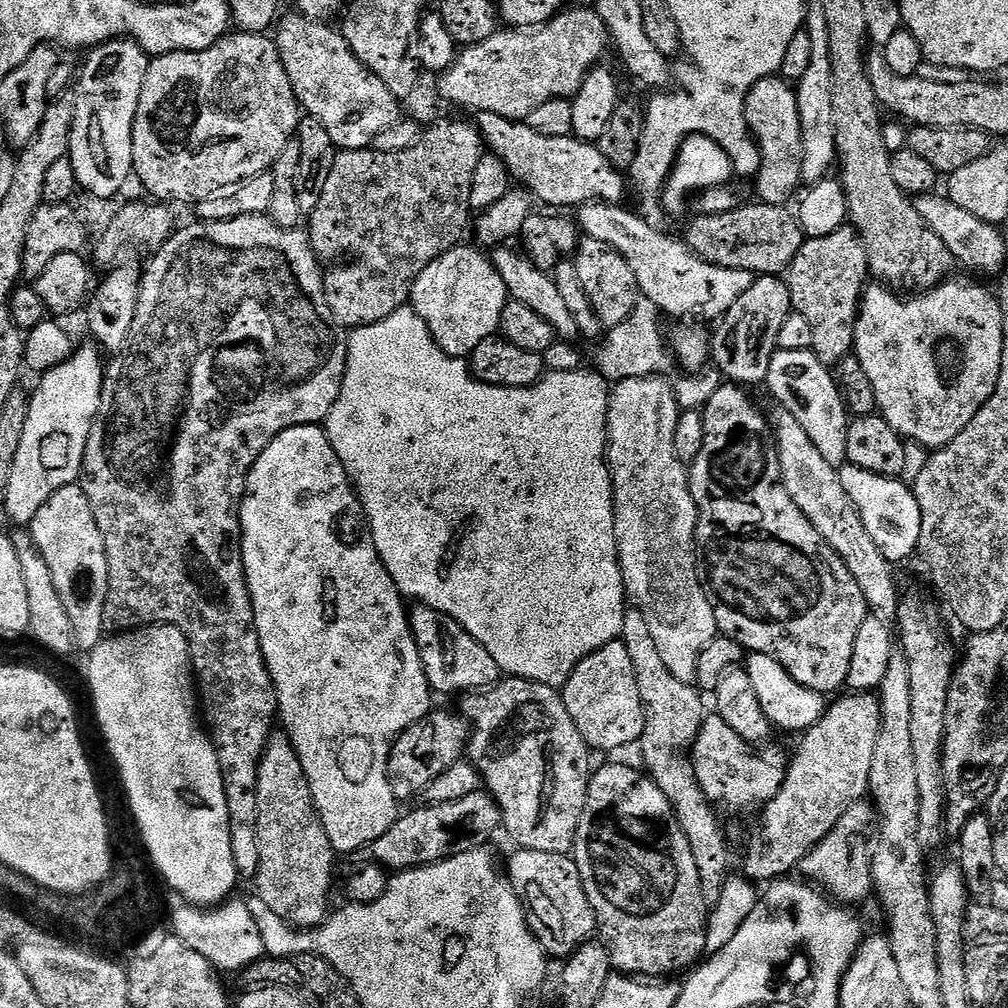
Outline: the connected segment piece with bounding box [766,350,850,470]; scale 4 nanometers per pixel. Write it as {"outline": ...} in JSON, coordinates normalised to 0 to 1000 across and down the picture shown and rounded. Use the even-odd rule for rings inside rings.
{"outline":[[[771,347],[764,359],[760,385],[766,388],[773,404],[784,407],[784,411],[792,415],[792,420],[796,422],[796,427],[800,427],[804,438],[808,438],[812,450],[815,450],[815,454],[819,454],[823,462],[832,466],[841,459],[839,431],[843,414],[822,362],[816,361],[804,347]]]}

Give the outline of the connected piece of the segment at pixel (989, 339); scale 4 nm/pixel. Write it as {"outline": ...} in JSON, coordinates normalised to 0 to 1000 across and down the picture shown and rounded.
{"outline":[[[941,277],[916,292],[901,293],[890,292],[884,286],[878,286],[869,280],[862,281],[857,287],[857,295],[853,297],[853,311],[849,316],[847,351],[851,359],[855,359],[855,367],[859,367],[859,372],[863,374],[863,383],[867,383],[867,395],[872,412],[877,413],[879,419],[883,419],[883,423],[887,423],[889,430],[897,434],[898,438],[914,440],[922,446],[937,444],[942,438],[946,438],[946,435],[950,435],[950,431],[954,431],[954,427],[962,423],[962,415],[966,415],[966,411],[970,411],[970,407],[974,407],[977,399],[984,394],[990,383],[990,371],[994,367],[994,347],[998,343],[998,322],[994,319],[991,297],[985,291],[983,294],[972,282],[959,282],[956,278],[948,277]]]}

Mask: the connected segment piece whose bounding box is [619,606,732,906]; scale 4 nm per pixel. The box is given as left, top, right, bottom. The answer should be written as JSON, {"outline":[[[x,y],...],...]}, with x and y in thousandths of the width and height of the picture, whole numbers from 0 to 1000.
{"outline":[[[627,601],[620,606],[614,634],[625,649],[629,673],[633,673],[633,688],[637,688],[639,726],[633,735],[633,742],[639,745],[638,761],[642,769],[650,774],[659,791],[666,796],[671,814],[685,835],[688,859],[692,859],[692,871],[696,875],[696,887],[703,898],[709,899],[724,868],[722,860],[726,857],[726,845],[722,842],[718,821],[710,811],[711,803],[696,784],[683,747],[694,721],[698,719],[699,691],[688,680],[676,677],[661,662],[653,640],[645,629],[645,620],[634,603]]]}

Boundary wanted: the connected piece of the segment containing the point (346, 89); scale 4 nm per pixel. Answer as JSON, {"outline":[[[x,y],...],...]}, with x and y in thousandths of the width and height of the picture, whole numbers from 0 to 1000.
{"outline":[[[299,14],[291,15],[283,15],[277,21],[272,39],[294,100],[309,118],[323,125],[323,133],[327,133],[334,148],[369,146],[371,137],[375,137],[379,129],[387,129],[387,125],[398,119],[398,100],[383,89],[383,81],[379,81],[379,77],[355,62],[341,40],[340,31],[333,29],[332,32],[324,28],[324,23],[308,20]]]}

